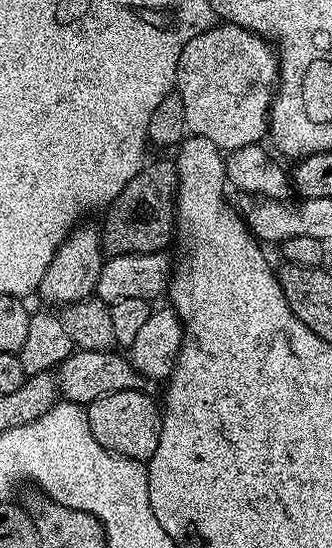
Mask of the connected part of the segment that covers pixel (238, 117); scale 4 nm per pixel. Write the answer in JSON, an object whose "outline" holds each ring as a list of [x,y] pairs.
{"outline":[[[226,21],[213,25],[205,33],[201,33],[197,37],[193,37],[193,41],[189,41],[185,45],[185,49],[181,49],[179,60],[177,61],[177,73],[175,74],[175,86],[177,94],[181,97],[181,105],[185,105],[185,121],[187,122],[187,130],[191,135],[197,137],[205,137],[205,141],[213,141],[213,145],[217,145],[219,150],[224,153],[230,153],[237,149],[245,149],[245,145],[253,145],[254,143],[262,144],[269,135],[269,120],[271,117],[271,105],[277,90],[279,81],[279,60],[277,52],[268,40],[262,39],[259,35],[254,35],[249,29],[239,27],[235,23]]]}

